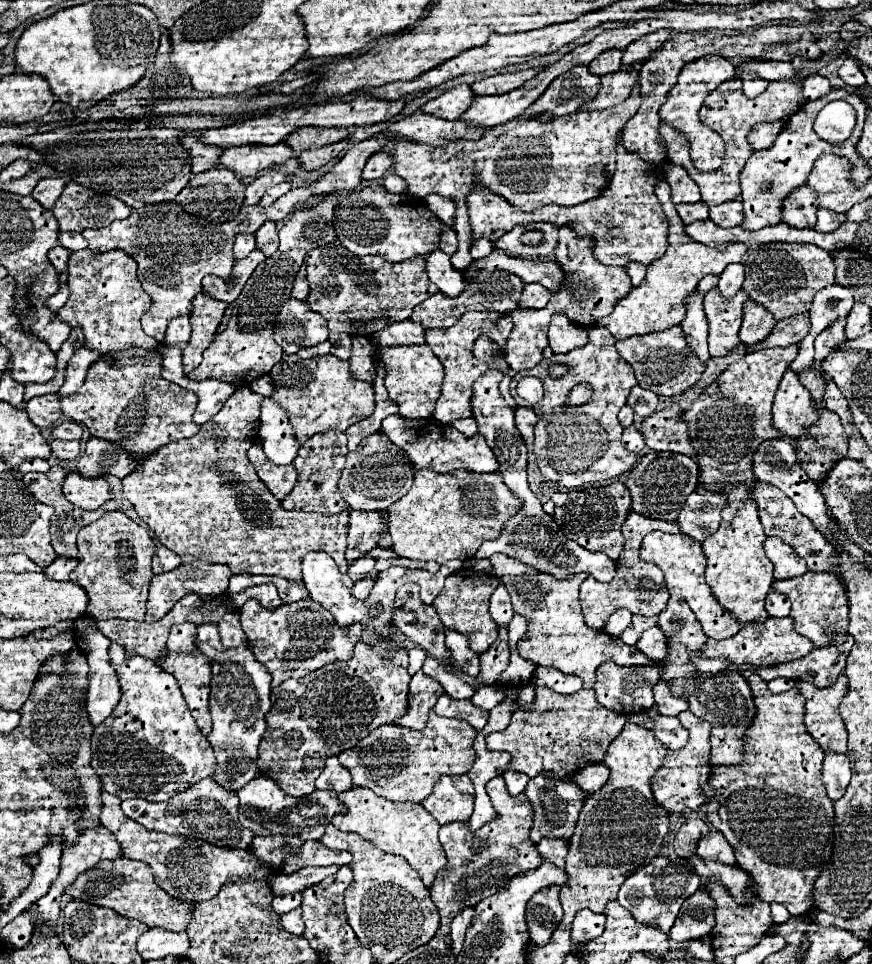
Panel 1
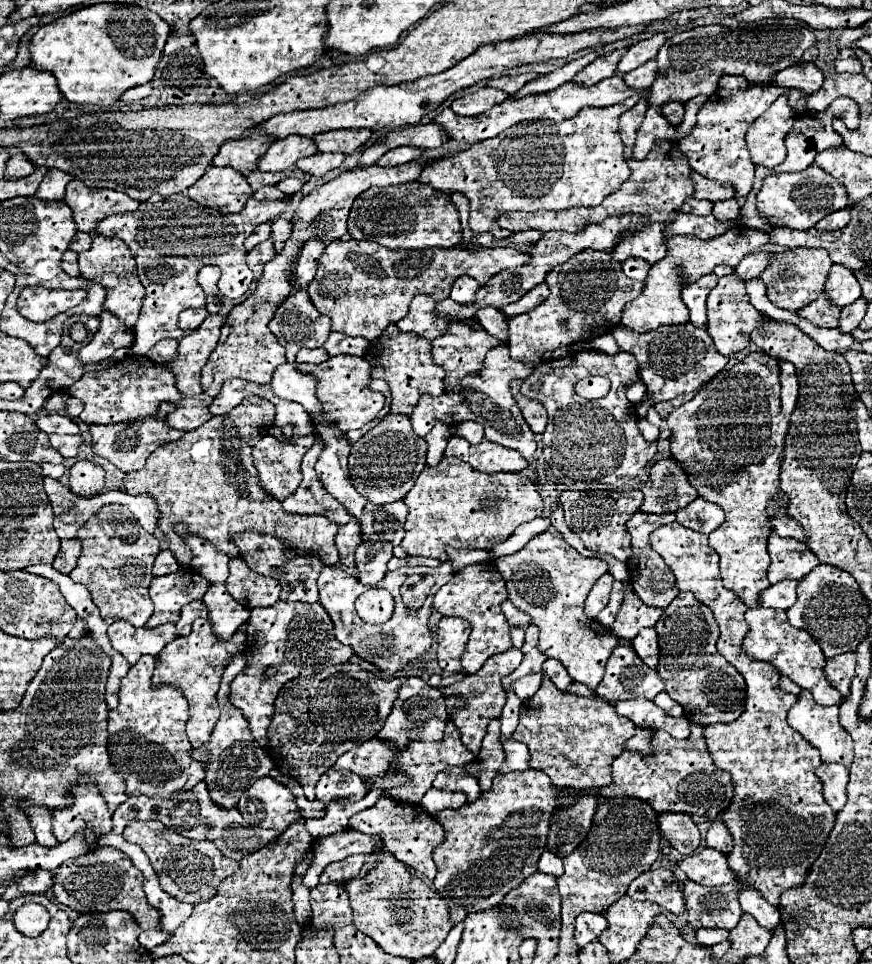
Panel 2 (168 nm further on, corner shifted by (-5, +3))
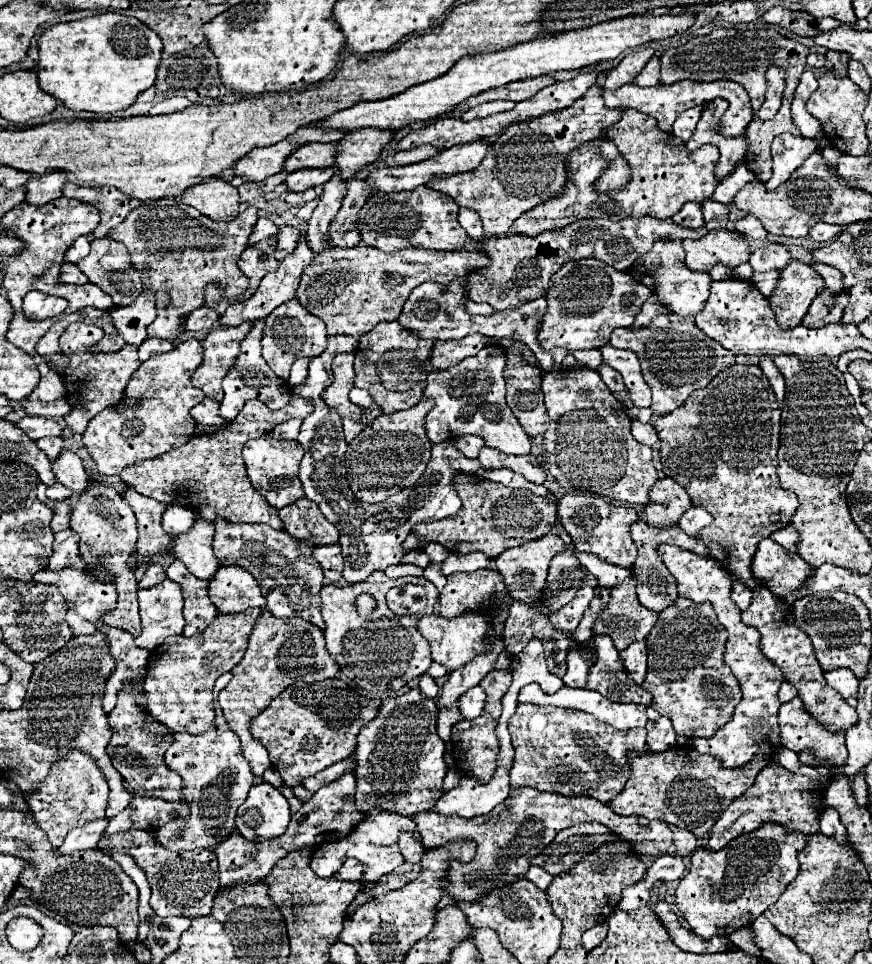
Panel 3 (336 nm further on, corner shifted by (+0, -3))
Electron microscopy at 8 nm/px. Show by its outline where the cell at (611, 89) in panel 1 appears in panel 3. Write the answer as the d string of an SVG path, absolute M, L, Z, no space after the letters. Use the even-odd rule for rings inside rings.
M654 55L648 65L644 67L644 71L634 79L636 85L644 85L644 87L652 87L660 83L660 57Z

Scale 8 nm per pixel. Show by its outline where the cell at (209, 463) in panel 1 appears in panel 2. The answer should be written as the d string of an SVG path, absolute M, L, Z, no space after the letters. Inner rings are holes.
M249 395L229 413L215 415L213 419L209 419L205 425L201 425L193 433L185 433L179 441L157 447L149 455L143 469L131 471L131 473L125 475L125 479L123 479L125 493L129 493L129 495L149 495L149 497L155 499L157 511L159 511L157 527L169 539L169 549L173 551L173 555L177 557L177 561L181 565L191 565L193 553L191 553L185 537L175 533L177 525L185 525L187 533L193 533L195 537L209 541L217 551L225 553L231 559L239 557L239 553L237 553L237 545L229 537L235 535L235 533L255 531L255 533L275 535L279 541L289 545L289 551L293 551L295 555L319 557L327 565L337 565L337 561L341 557L339 551L337 551L337 545L335 545L335 533L337 533L339 525L335 521L329 521L325 515L287 513L281 507L281 503L277 499L273 499L259 483L259 473L253 465L251 449L261 437L267 435L269 425L273 425L273 417L275 417L275 409L269 401L265 401L257 395Z

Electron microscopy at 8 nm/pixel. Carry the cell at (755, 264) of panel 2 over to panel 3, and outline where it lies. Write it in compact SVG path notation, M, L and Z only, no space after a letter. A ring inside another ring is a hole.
M768 243L758 251L754 251L750 257L750 265L754 273L768 271L772 267L782 269L788 265L788 261L790 261L790 251L788 251L788 245L782 245L782 243Z

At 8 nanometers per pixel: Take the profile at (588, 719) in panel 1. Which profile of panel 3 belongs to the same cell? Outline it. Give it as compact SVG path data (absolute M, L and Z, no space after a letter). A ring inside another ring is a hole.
M520 703L508 721L514 745L514 765L510 771L510 787L532 787L538 791L558 793L564 797L594 797L610 803L624 791L630 777L628 751L648 753L646 729L618 731L596 717L570 707L540 707Z

